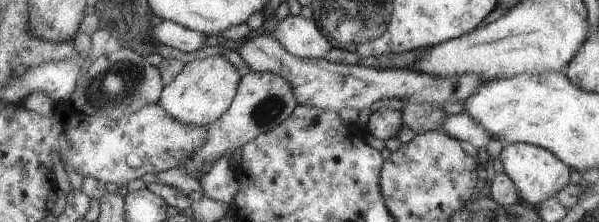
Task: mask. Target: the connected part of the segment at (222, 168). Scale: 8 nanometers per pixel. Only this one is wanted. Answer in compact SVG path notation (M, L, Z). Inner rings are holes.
M222 155L214 162L212 168L209 168L208 172L199 178L201 195L204 198L230 205L237 191L237 182L232 171L228 165L228 156Z

